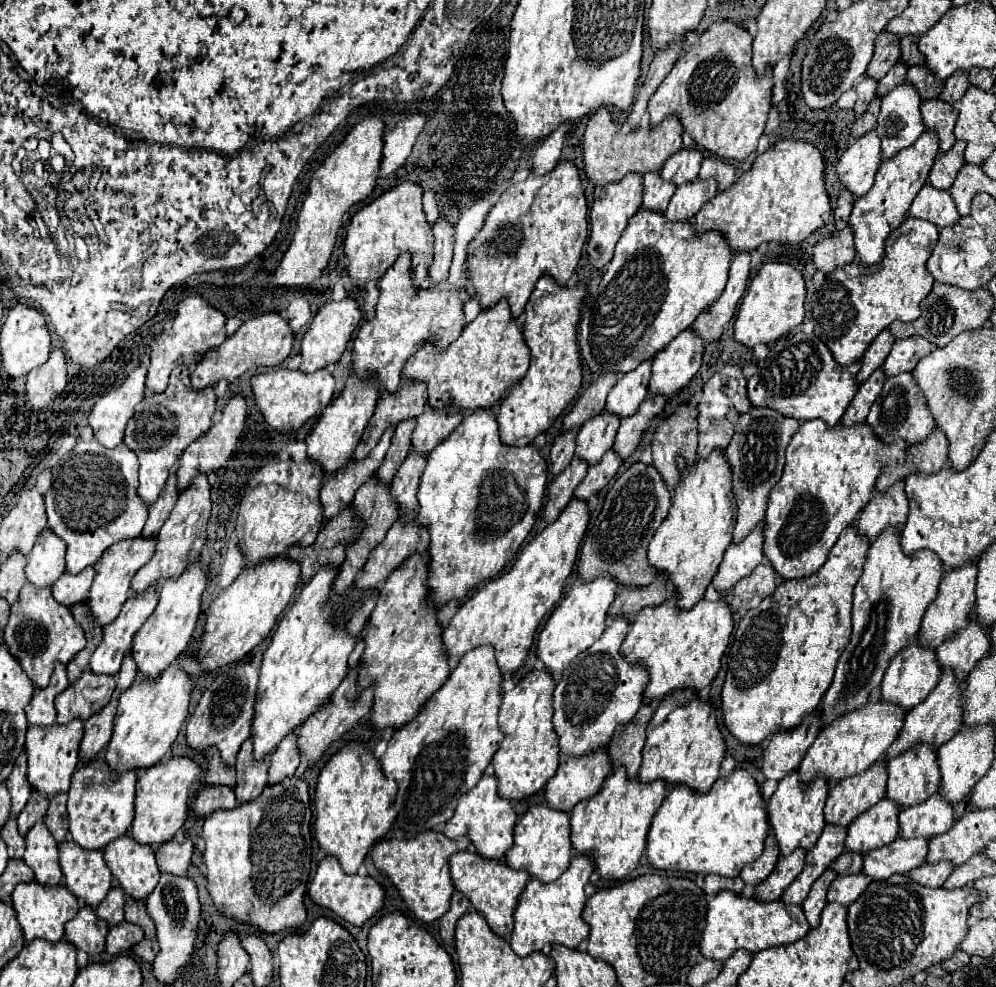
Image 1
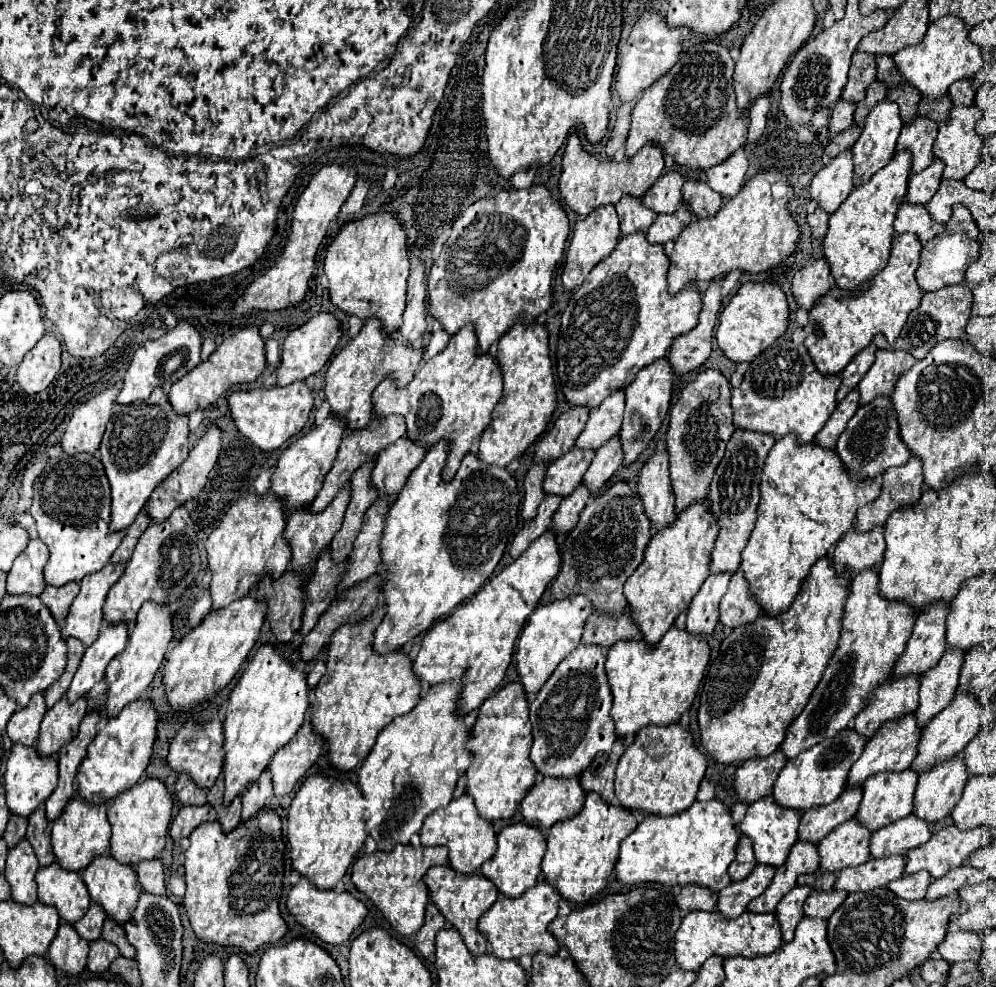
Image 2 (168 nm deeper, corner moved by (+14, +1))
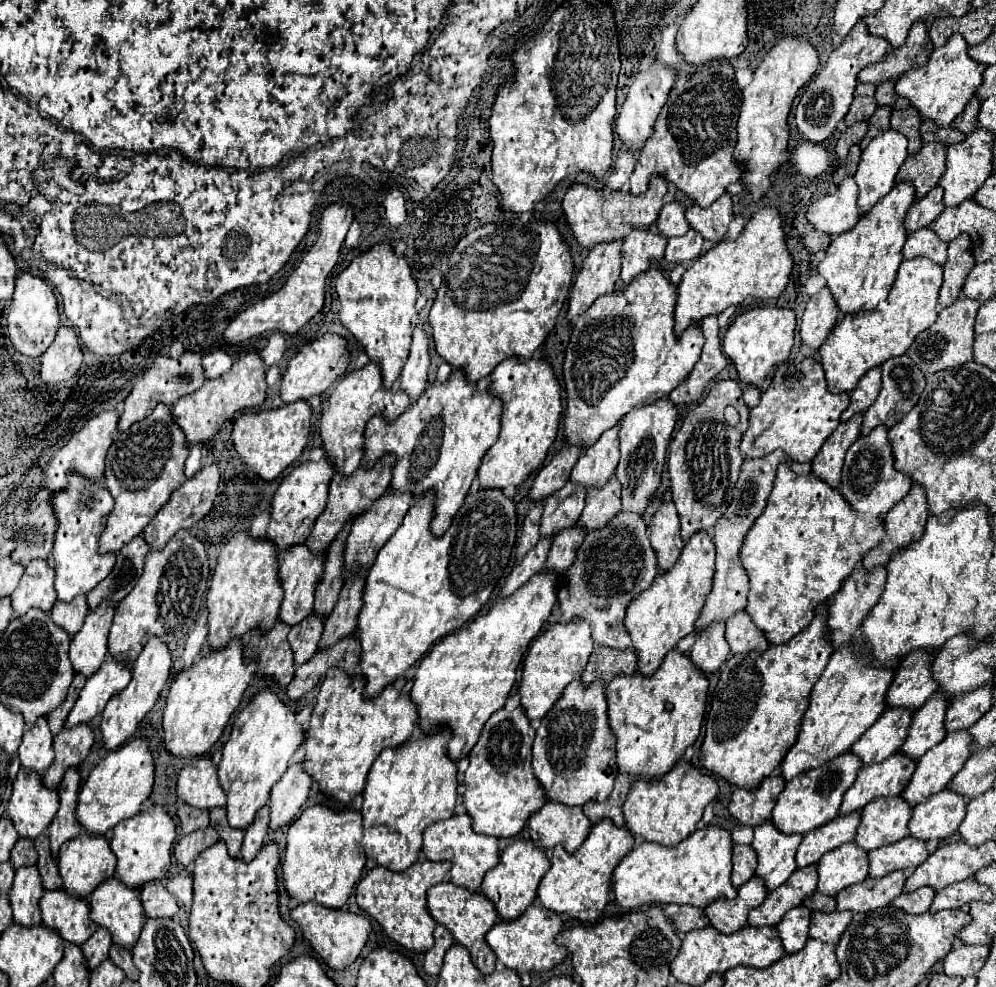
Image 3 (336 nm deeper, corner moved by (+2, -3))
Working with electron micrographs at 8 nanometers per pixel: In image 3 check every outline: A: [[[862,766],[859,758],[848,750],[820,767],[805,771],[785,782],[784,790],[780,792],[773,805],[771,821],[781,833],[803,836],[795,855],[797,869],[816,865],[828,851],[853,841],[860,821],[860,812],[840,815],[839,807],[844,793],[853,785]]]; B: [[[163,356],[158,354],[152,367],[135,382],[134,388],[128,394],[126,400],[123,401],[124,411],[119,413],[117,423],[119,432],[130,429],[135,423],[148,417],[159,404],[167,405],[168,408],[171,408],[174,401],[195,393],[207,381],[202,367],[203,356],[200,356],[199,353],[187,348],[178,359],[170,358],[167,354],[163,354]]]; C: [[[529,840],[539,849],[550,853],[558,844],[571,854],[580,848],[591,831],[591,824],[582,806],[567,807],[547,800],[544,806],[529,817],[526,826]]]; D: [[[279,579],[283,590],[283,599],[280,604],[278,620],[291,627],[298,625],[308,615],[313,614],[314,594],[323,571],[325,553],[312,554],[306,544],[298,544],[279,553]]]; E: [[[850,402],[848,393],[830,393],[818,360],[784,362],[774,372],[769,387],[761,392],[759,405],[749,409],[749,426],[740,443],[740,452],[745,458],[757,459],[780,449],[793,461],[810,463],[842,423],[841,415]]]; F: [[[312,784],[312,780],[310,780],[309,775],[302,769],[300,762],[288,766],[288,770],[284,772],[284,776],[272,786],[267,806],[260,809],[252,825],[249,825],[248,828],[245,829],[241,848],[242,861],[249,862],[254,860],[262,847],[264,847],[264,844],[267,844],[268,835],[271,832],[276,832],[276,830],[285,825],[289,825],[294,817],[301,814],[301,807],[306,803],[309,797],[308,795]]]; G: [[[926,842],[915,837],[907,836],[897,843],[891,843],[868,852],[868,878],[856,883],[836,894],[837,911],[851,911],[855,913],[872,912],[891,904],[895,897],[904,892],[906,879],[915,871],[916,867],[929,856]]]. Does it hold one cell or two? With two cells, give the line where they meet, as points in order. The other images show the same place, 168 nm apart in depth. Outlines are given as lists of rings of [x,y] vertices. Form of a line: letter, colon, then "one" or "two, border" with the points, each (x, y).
A: two, border (839, 814), (814, 830), (808, 831), (803, 836)
B: one
C: one
D: one
E: one
F: two, border (268, 806), (269, 821), (266, 830), (269, 833)
G: two, border (907, 877), (900, 870), (894, 870), (879, 878), (868, 878)

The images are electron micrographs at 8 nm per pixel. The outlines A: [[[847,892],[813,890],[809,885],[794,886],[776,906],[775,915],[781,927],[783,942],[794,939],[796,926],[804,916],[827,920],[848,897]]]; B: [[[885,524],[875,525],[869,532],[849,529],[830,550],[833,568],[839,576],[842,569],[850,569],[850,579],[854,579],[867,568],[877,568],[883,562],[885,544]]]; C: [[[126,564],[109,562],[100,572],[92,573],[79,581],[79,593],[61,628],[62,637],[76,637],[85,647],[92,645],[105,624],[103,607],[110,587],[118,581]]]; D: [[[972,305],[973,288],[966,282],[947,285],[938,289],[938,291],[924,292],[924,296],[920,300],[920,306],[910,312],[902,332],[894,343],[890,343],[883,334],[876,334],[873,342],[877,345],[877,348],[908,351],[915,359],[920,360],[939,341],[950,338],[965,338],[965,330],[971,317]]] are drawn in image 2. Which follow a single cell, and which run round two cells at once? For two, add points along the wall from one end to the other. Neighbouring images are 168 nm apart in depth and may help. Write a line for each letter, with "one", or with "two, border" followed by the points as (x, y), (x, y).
A: two, border (813, 890), (805, 898), (802, 905), (805, 915)
B: one
C: one
D: one

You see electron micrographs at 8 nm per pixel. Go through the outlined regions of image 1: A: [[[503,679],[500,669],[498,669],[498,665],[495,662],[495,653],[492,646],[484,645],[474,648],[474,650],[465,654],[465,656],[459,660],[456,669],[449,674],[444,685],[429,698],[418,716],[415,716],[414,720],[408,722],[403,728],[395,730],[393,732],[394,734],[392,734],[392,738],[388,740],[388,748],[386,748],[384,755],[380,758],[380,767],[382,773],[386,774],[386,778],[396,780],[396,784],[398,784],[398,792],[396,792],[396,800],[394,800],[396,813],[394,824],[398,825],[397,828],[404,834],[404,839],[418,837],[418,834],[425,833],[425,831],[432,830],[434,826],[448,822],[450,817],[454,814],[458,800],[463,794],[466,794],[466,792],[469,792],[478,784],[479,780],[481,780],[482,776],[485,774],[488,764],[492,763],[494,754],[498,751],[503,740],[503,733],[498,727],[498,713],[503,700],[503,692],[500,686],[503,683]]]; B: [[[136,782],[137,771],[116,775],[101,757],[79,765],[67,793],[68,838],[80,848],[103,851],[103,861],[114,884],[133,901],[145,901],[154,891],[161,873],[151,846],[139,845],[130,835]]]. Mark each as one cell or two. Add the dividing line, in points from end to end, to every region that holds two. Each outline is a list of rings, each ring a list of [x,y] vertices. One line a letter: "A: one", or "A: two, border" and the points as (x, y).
A: one
B: two, border (129, 834), (123, 834), (113, 839), (103, 851)

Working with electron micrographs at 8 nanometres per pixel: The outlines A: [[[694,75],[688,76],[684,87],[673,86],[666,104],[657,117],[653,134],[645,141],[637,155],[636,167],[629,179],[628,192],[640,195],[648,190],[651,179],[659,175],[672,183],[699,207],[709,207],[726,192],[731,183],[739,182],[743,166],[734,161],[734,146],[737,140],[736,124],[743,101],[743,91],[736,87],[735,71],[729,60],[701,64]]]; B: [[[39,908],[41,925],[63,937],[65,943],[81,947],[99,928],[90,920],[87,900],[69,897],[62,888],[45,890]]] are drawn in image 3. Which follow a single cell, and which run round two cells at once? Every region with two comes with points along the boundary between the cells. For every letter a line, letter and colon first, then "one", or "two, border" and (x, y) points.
A: one
B: one

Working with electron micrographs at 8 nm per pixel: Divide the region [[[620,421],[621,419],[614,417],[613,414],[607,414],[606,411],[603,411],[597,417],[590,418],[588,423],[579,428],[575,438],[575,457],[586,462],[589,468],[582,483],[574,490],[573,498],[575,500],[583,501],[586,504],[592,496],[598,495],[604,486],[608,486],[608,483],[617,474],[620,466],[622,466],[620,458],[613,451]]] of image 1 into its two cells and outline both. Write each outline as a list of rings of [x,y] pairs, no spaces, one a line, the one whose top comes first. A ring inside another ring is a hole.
[[[601,412],[579,428],[575,438],[575,457],[589,467],[598,465],[609,450],[613,449],[621,419]]]
[[[613,449],[609,450],[598,465],[588,468],[584,480],[574,490],[573,498],[586,504],[592,496],[598,495],[604,486],[608,486],[620,466],[622,466],[620,458],[615,455]]]

